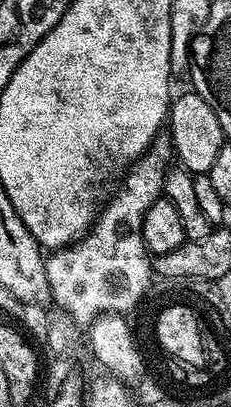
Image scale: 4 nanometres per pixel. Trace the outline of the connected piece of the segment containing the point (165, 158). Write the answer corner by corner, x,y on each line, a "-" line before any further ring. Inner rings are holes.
164,135
157,136
152,146
133,163
132,168
119,182
114,195
109,196
92,228
80,240
64,249
55,250
47,258
46,275
51,300
56,300
77,326
88,327
104,314
130,314
131,309
143,299
148,284
154,281
154,261
142,239
142,219
146,211
150,211
150,203
154,203
162,196
164,176
168,174
173,161
174,150
171,140

